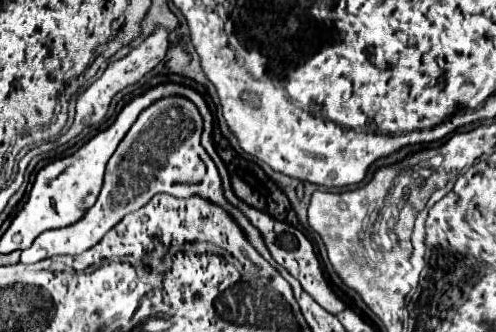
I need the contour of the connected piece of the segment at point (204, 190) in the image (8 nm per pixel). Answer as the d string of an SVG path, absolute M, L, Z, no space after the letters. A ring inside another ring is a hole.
M162 98L150 108L146 108L130 132L120 142L118 150L112 154L112 158L106 164L104 174L104 186L96 200L96 204L78 220L78 224L72 224L68 228L48 230L42 232L34 244L26 250L22 250L20 262L22 264L36 264L40 260L60 256L60 254L82 254L84 250L98 244L104 234L114 228L126 214L136 212L138 208L146 206L152 196L156 194L170 194L176 198L190 198L200 196L204 200L210 200L212 204L220 206L228 212L228 216L240 226L246 240L256 248L256 252L276 268L276 262L270 258L266 246L262 244L256 228L250 226L250 222L240 214L234 216L234 206L230 206L222 194L220 176L216 172L214 162L206 154L206 150L200 146L200 132L202 132L202 118L196 110L196 106L186 98Z

